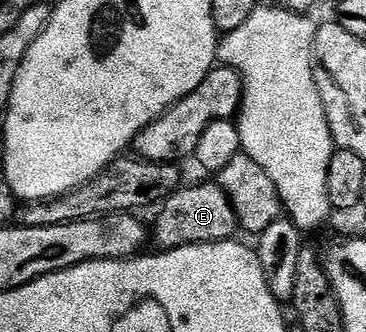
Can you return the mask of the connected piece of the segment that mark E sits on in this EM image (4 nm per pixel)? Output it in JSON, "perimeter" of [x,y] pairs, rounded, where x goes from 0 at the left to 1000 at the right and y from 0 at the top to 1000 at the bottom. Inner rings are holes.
{"perimeter":[[[590,548],[536,554],[527,566],[495,560],[445,605],[437,630],[426,678],[413,678],[410,687],[413,720],[426,720],[423,744],[437,753],[505,747],[533,735],[593,735],[609,723],[634,723],[642,699],[650,699],[648,651],[631,596]]]}

